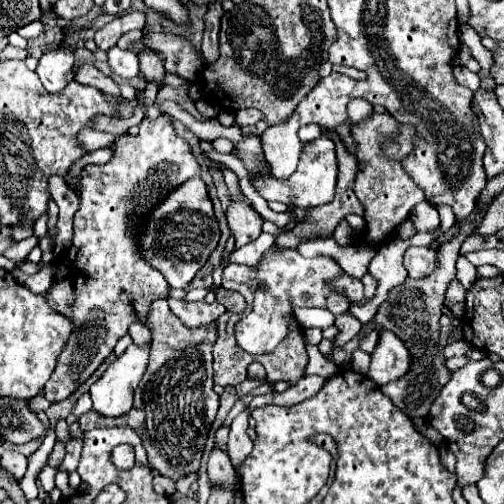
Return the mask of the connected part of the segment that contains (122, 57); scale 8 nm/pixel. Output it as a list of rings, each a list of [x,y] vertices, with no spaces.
[[[111,48],[107,52],[109,56],[109,66],[113,70],[113,74],[125,78],[125,80],[131,80],[139,74],[139,60],[137,60],[137,54],[133,52],[127,52],[127,50],[121,50],[121,48]]]

